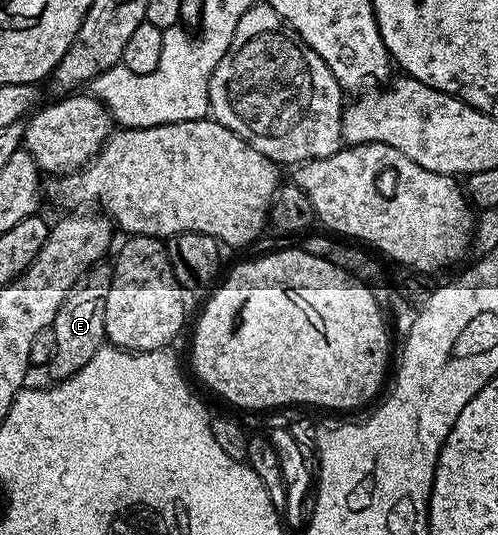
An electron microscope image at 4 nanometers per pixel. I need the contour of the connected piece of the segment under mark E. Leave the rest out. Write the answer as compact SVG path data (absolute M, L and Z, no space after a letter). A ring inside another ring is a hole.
M100 262L87 273L85 279L76 284L65 298L61 310L57 310L57 318L52 324L54 330L54 353L46 365L45 372L49 380L59 383L72 377L81 367L104 347L105 336L105 298L109 298L112 265Z

